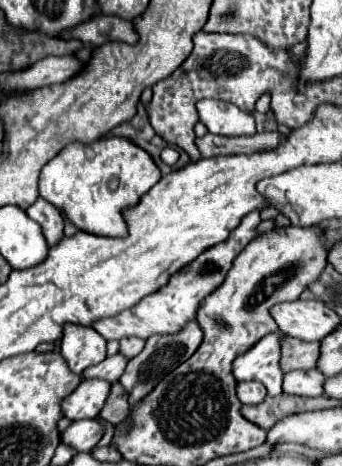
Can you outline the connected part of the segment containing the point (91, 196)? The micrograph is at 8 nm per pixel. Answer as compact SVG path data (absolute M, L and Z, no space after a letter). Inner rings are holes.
M122 137L98 139L90 145L72 143L64 147L40 173L38 195L52 203L78 231L100 237L126 237L128 225L122 209L134 207L160 179L160 169L152 157ZM118 179L118 187L110 189L110 181Z

